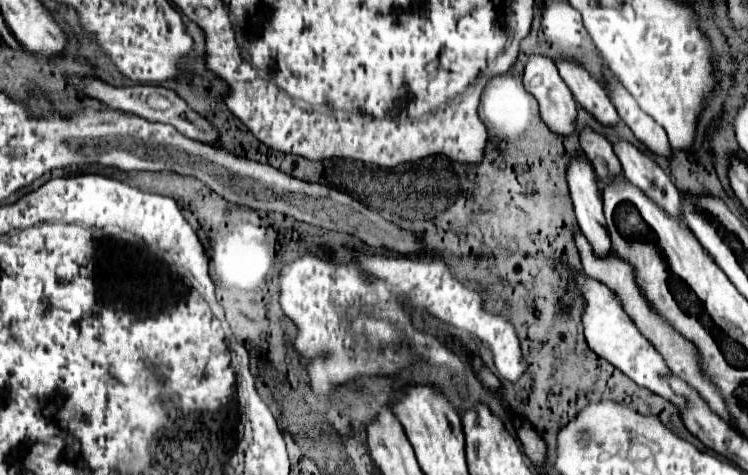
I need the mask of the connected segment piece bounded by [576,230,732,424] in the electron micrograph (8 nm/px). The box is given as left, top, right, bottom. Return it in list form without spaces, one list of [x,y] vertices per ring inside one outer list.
[[[580,230],[576,232],[576,244],[578,244],[578,252],[580,252],[582,266],[584,266],[586,274],[588,274],[590,278],[594,278],[594,280],[600,280],[602,284],[606,284],[608,288],[612,288],[612,290],[618,294],[618,298],[620,298],[622,308],[626,310],[626,314],[628,314],[628,316],[632,318],[632,322],[638,326],[638,330],[642,332],[642,336],[646,336],[646,340],[650,340],[650,344],[654,344],[654,348],[658,348],[660,356],[666,360],[668,368],[670,368],[676,376],[680,376],[682,380],[686,380],[692,388],[696,388],[696,390],[706,398],[706,402],[710,404],[710,408],[712,408],[718,416],[722,416],[724,420],[728,420],[728,422],[732,424],[732,420],[730,420],[730,416],[728,416],[728,412],[726,412],[726,406],[724,406],[724,400],[722,400],[720,392],[702,376],[702,372],[700,372],[700,368],[698,368],[698,358],[694,358],[694,356],[696,356],[696,348],[692,348],[690,342],[682,340],[682,336],[676,334],[676,332],[650,308],[650,304],[646,302],[644,294],[642,294],[640,288],[636,286],[634,270],[630,268],[630,264],[626,264],[624,260],[620,260],[618,256],[614,256],[614,252],[612,252],[606,260],[596,258],[594,252],[592,252],[592,248],[590,248],[590,244],[588,244],[588,240],[584,238],[584,234],[582,234]]]

